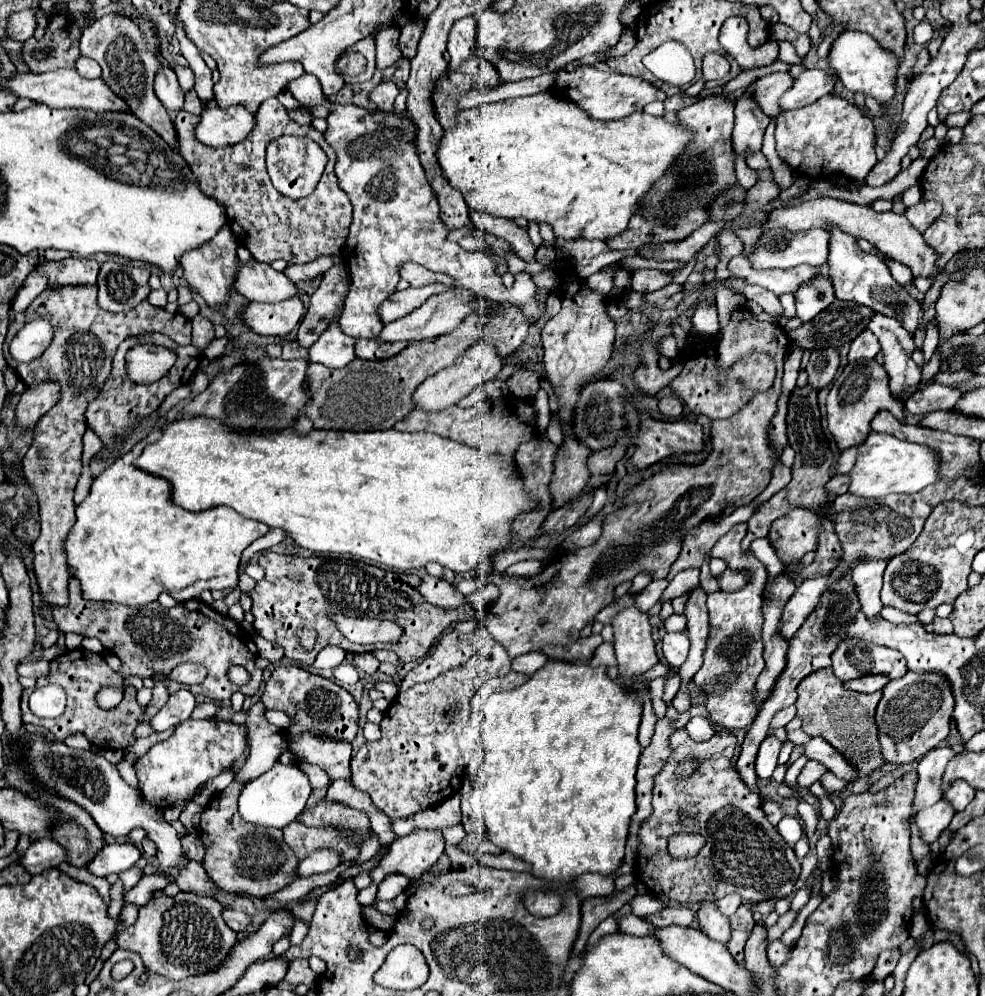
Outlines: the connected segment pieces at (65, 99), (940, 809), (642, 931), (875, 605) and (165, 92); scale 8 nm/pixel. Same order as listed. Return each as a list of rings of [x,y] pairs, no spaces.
[[[53,70],[53,72],[43,72],[43,74],[17,74],[9,82],[3,84],[3,88],[13,90],[21,98],[31,98],[37,102],[43,102],[51,108],[83,108],[83,110],[93,110],[93,112],[127,112],[127,104],[103,84],[101,78],[89,80],[79,76],[75,70]]]
[[[939,800],[937,804],[933,804],[929,808],[921,808],[915,814],[913,824],[919,828],[923,842],[933,844],[941,836],[941,832],[949,826],[953,814],[955,814],[955,810],[949,806],[949,802]]]
[[[635,914],[621,916],[617,920],[617,924],[623,934],[631,934],[631,936],[655,936],[655,932],[657,932],[657,928],[649,920],[637,918]]]
[[[861,560],[853,568],[853,574],[851,574],[851,578],[857,586],[861,612],[865,616],[871,616],[871,620],[875,620],[875,616],[883,608],[883,604],[879,600],[879,590],[881,590],[885,566],[887,566],[887,560]]]
[[[161,64],[159,76],[155,76],[155,94],[171,116],[183,108],[183,88],[179,86],[177,74],[167,64]]]

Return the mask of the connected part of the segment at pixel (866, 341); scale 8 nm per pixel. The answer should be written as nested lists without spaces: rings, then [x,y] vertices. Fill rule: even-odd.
[[[871,330],[861,332],[849,348],[849,360],[857,360],[857,358],[873,358],[879,352],[879,342],[875,340],[875,334]]]

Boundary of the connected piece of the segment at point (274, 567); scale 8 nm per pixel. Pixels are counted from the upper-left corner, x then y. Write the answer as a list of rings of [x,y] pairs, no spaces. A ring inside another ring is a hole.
[[[275,552],[259,554],[259,566],[265,570],[265,578],[249,592],[253,600],[253,616],[255,616],[255,632],[271,642],[277,642],[285,648],[285,656],[293,662],[313,664],[317,652],[327,646],[335,644],[346,652],[356,653],[356,645],[343,638],[339,628],[335,628],[333,614],[343,612],[343,616],[359,616],[359,618],[379,618],[379,620],[393,620],[403,626],[404,633],[399,642],[389,646],[400,661],[404,663],[417,662],[423,658],[431,644],[443,634],[443,630],[461,620],[479,620],[479,612],[469,604],[457,610],[445,610],[423,600],[419,588],[419,576],[415,574],[397,574],[387,572],[377,566],[347,560],[347,558],[299,558],[299,556],[285,556]],[[349,598],[361,598],[363,604],[351,606]],[[307,628],[317,632],[317,642],[313,650],[305,650],[297,638],[297,630]]]

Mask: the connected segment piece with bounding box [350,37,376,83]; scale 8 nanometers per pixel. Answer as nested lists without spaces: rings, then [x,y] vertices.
[[[368,37],[362,41],[359,41],[350,49],[353,52],[362,54],[367,61],[364,73],[361,73],[357,77],[351,79],[351,83],[360,83],[370,80],[376,70],[376,49],[374,38]]]

